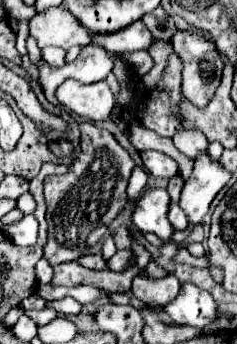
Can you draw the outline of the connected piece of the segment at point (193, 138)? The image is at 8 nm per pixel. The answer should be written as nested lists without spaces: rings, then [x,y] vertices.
[[[179,131],[175,137],[173,137],[173,143],[175,147],[187,155],[189,159],[197,159],[199,155],[203,155],[203,151],[207,149],[207,139],[203,133],[199,131]]]

